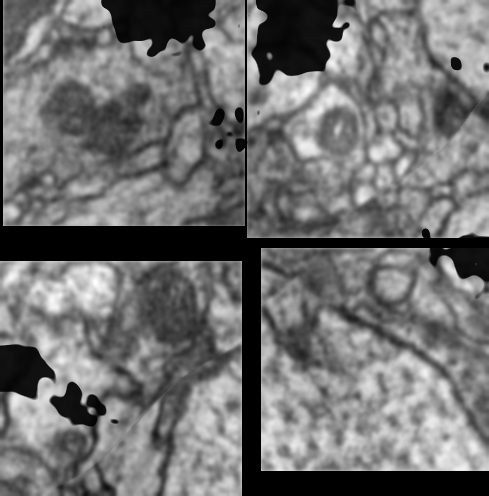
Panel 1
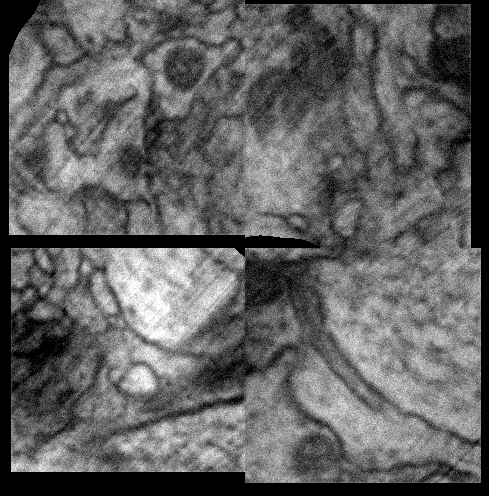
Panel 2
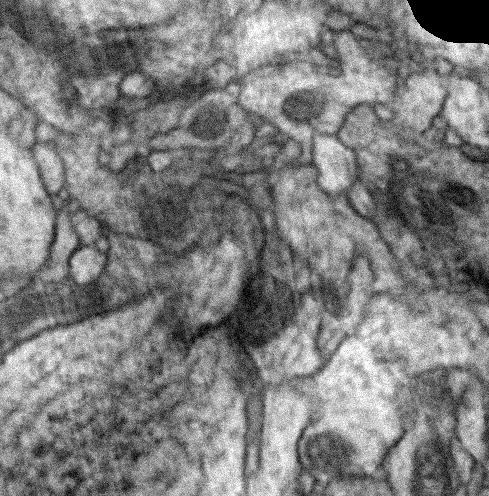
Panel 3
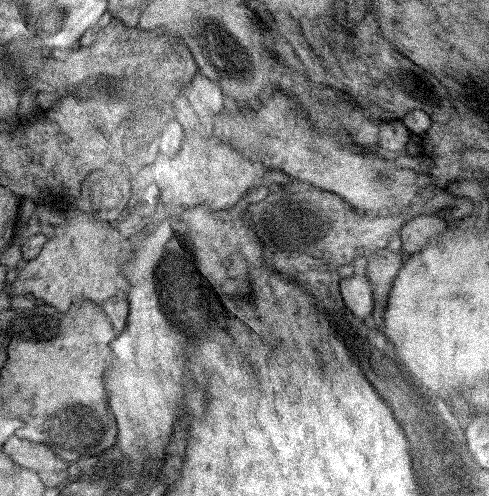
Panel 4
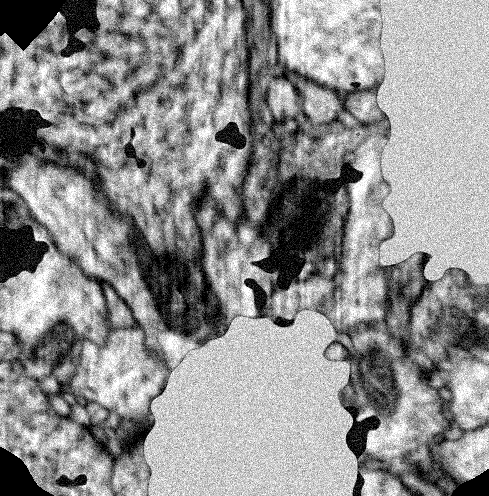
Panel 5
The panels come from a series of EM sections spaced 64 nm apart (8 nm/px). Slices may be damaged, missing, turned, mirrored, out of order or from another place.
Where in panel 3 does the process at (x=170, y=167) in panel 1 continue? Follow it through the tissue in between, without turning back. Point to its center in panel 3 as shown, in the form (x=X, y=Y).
(x=333, y=160)

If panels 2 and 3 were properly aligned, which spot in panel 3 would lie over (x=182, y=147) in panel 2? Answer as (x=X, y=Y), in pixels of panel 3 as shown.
(x=257, y=167)

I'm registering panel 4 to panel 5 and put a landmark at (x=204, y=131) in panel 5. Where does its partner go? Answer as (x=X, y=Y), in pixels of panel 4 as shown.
(x=279, y=332)

